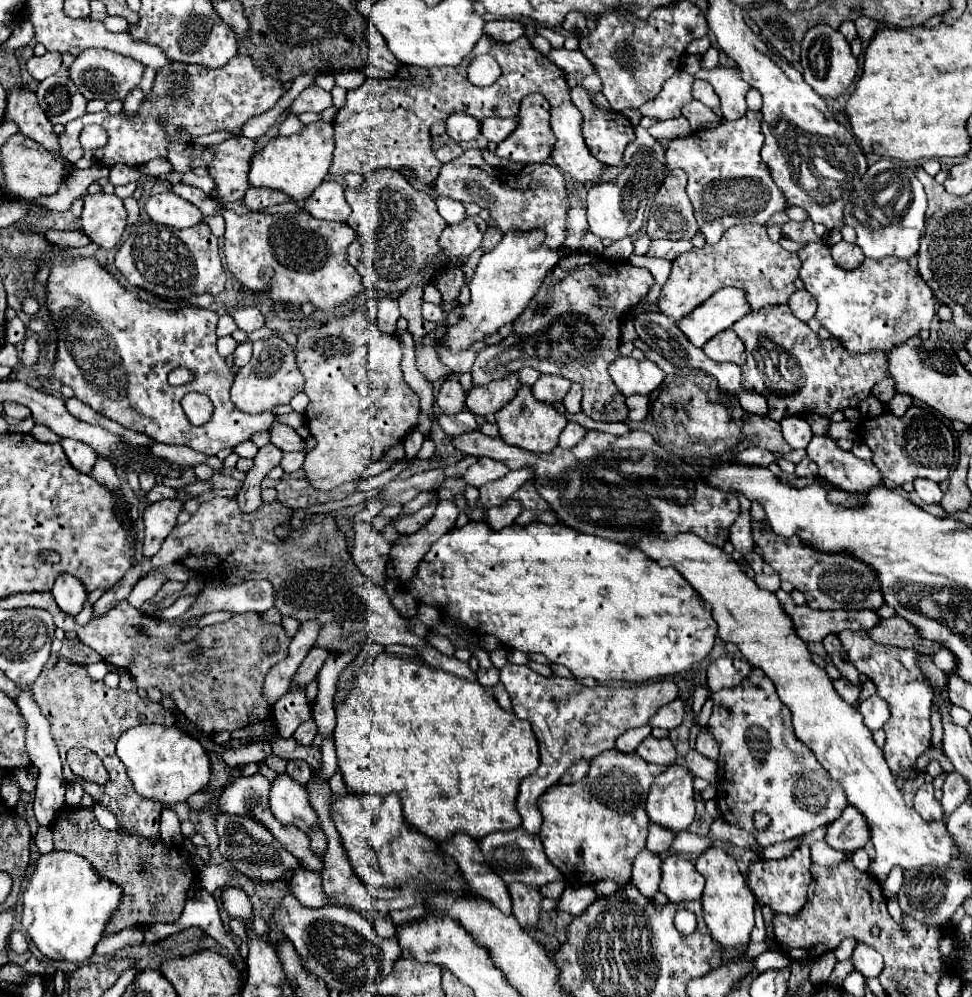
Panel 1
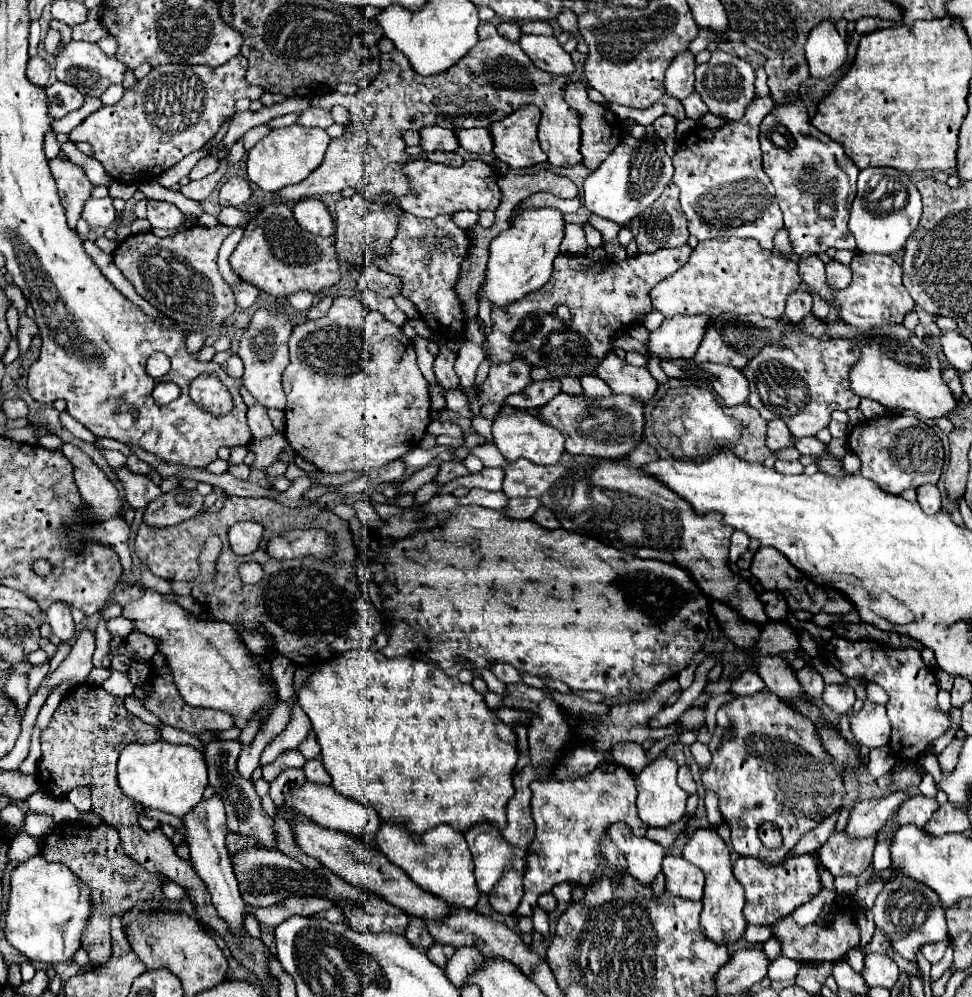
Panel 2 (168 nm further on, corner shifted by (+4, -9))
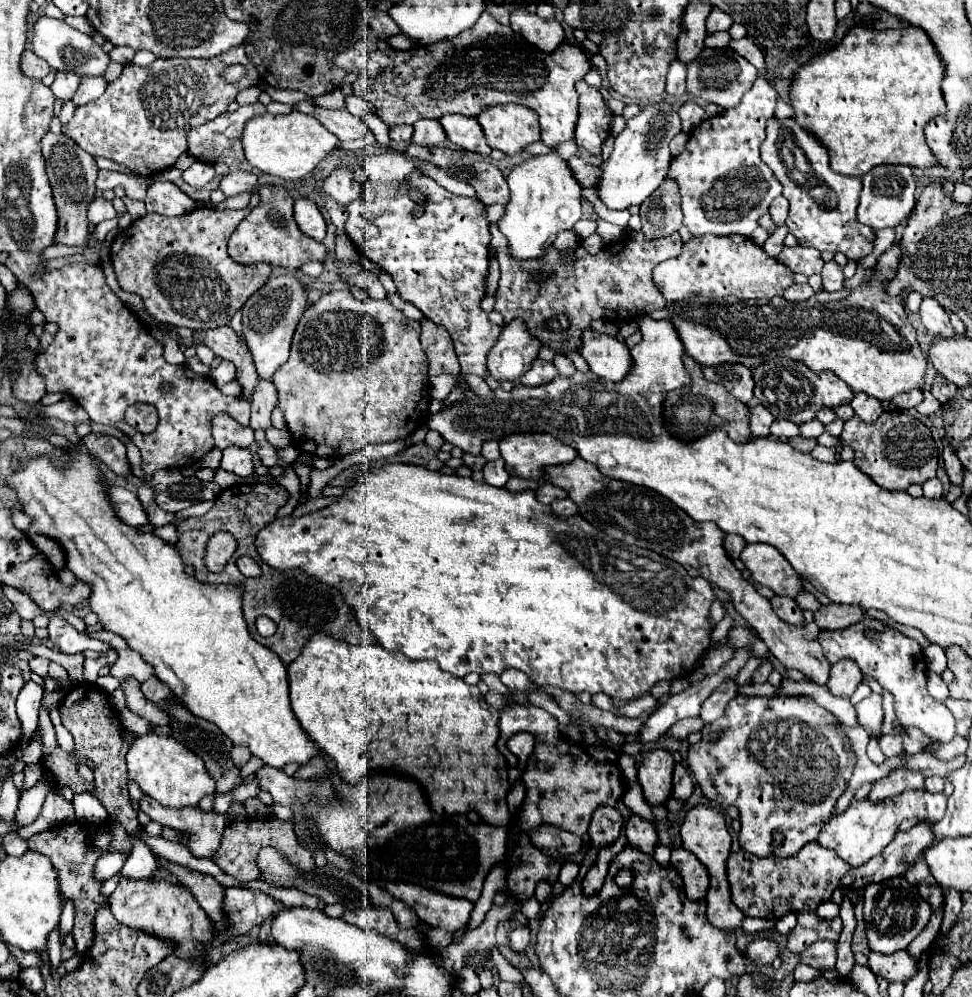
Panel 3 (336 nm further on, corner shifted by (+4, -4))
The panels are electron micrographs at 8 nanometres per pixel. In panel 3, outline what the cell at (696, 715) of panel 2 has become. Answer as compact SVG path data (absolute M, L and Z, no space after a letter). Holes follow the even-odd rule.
M727 679L717 691L713 691L713 695L709 695L709 699L705 699L699 717L701 717L705 723L717 721L717 719L723 715L727 703L729 703L733 697L737 697L737 685L735 685L733 679Z

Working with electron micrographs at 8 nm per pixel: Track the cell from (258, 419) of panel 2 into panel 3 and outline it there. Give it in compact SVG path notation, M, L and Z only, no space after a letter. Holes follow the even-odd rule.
M217 327L217 329L207 329L201 335L201 343L213 349L221 359L229 359L237 367L237 381L243 387L243 395L251 401L253 399L253 387L257 387L257 373L253 359L247 351L247 347L241 343L241 337L229 327Z

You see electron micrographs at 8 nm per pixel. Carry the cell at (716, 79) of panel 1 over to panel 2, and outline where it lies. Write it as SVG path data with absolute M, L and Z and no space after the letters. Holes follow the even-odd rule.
M715 50L711 54L711 60L697 66L695 70L695 92L701 96L701 100L707 104L709 112L713 112L715 116L721 116L725 120L739 120L747 106L751 104L751 100L755 98L755 70L751 68L749 62L727 54L723 50Z

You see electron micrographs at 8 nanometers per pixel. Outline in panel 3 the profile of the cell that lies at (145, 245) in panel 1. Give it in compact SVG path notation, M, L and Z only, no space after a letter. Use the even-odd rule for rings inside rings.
M251 193L251 203L241 211L231 209L211 209L199 207L181 217L163 217L155 213L147 213L145 217L133 221L125 231L121 231L111 245L111 263L117 275L117 281L123 291L131 291L139 295L145 303L145 309L161 323L173 327L189 327L189 329L205 329L205 327L221 327L227 325L233 313L245 305L245 301L269 279L271 265L239 265L227 253L227 241L231 233L237 229L239 221L243 221L259 203L259 193Z

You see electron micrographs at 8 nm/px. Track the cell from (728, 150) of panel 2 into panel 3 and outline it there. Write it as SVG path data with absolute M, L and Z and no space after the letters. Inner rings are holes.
M759 75L749 95L745 95L737 107L725 111L723 115L705 119L699 127L695 127L689 133L685 151L673 159L669 167L669 179L675 179L679 185L681 209L685 215L683 225L693 235L737 233L737 235L749 237L759 227L759 219L765 213L769 213L771 201L781 195L781 183L775 179L773 171L761 161L761 155L759 155L759 147L765 139L765 121L775 113L775 97L777 97L777 91L767 83L763 75Z

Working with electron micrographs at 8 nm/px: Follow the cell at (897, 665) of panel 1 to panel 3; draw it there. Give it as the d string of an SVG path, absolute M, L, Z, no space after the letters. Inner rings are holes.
M861 621L861 623L855 623L847 629L841 629L841 631L821 631L819 633L819 643L823 647L823 655L827 657L827 661L833 665L841 659L853 659L861 673L863 675L871 675L873 679L879 681L879 685L885 689L885 691L891 691L893 697L895 697L895 713L897 713L897 719L901 723L901 727L919 727L927 737L931 737L933 741L941 741L941 743L947 743L955 737L955 717L953 713L945 707L943 701L937 701L933 699L929 693L927 693L927 663L923 659L923 653L917 645L917 641L905 637L901 631L893 629L893 627L887 627L883 625L881 621Z

